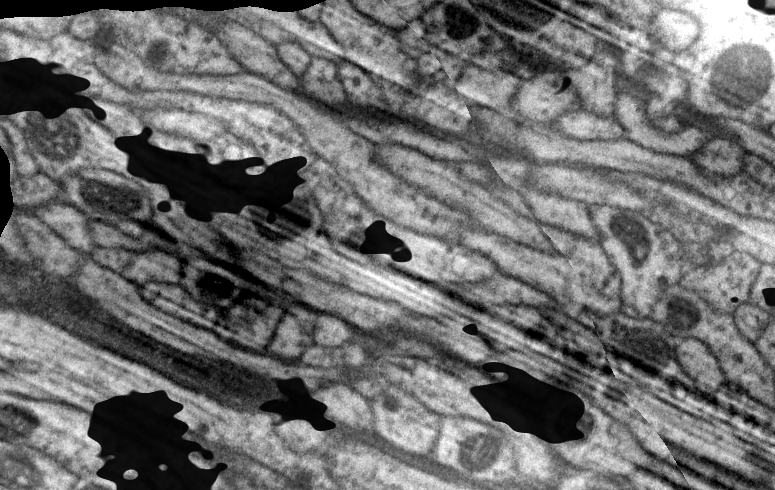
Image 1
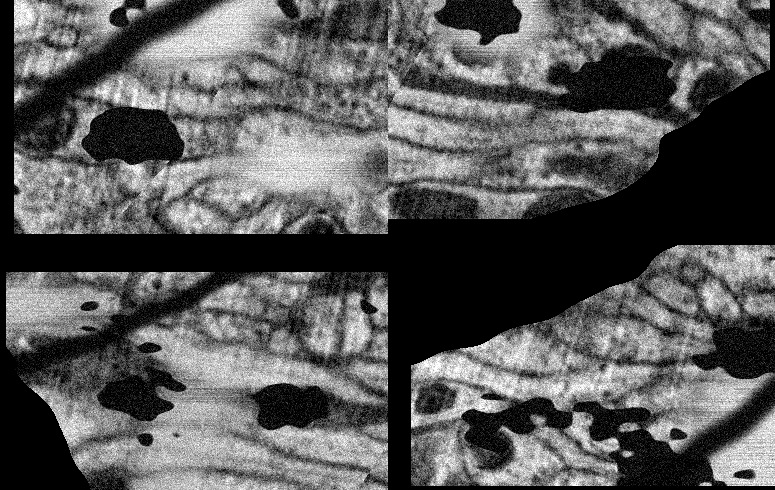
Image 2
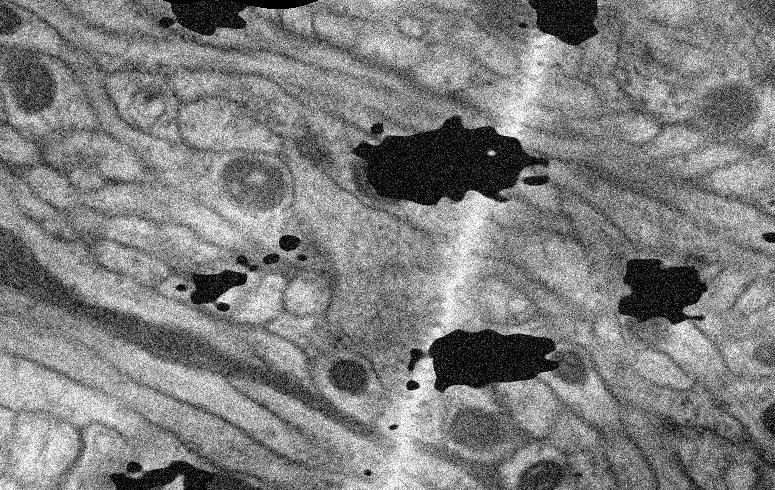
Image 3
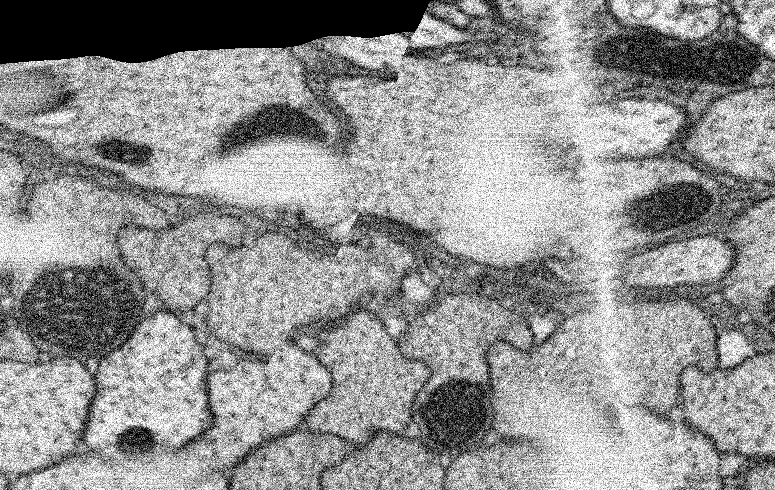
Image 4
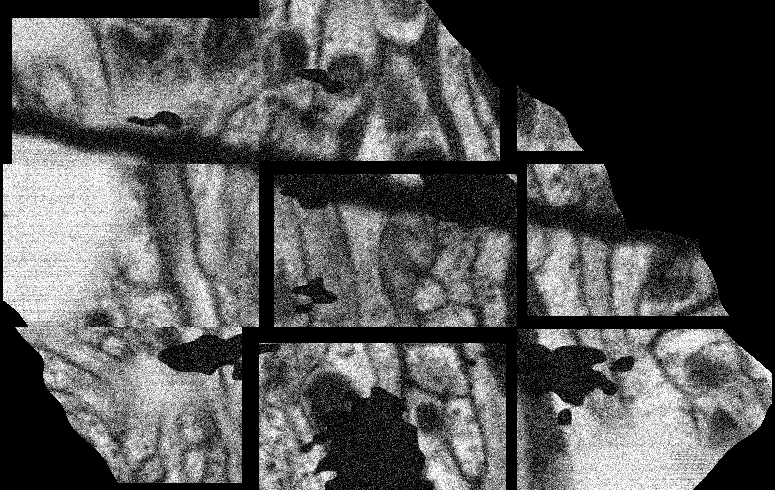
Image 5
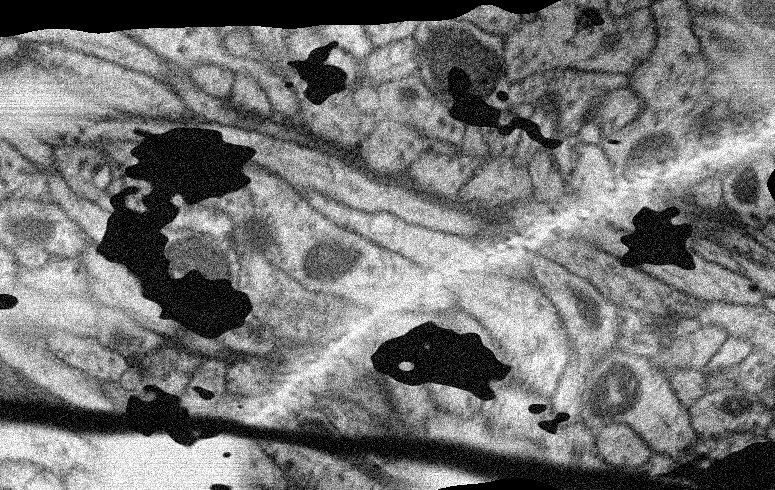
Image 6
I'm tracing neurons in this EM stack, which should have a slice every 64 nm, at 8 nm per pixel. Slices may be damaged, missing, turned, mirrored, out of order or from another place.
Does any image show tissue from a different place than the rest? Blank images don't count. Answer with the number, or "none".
4

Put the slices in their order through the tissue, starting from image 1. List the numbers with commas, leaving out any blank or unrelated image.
1, 5, 6, 3, 2

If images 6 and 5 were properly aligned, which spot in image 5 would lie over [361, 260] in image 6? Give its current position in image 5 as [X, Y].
[253, 249]

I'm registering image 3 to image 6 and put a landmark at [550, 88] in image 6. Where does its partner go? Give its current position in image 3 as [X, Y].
[603, 25]

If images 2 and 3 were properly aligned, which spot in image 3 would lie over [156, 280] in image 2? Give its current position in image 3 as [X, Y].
[80, 150]

